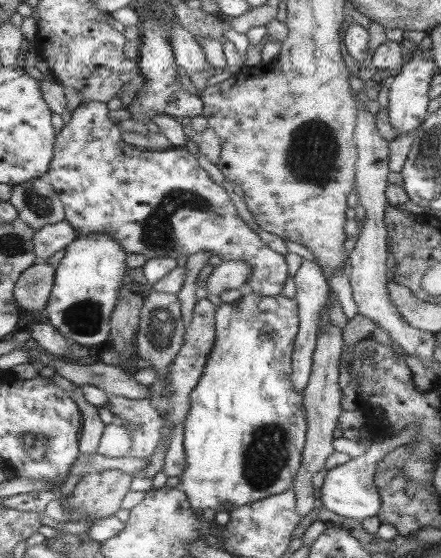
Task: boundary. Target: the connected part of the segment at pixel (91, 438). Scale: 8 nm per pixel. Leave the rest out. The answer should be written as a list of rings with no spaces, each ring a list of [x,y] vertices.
[[[76,386],[69,392],[73,401],[77,402],[84,417],[84,428],[80,440],[80,451],[84,454],[97,454],[106,423],[101,419],[99,408],[87,398],[82,387]]]

